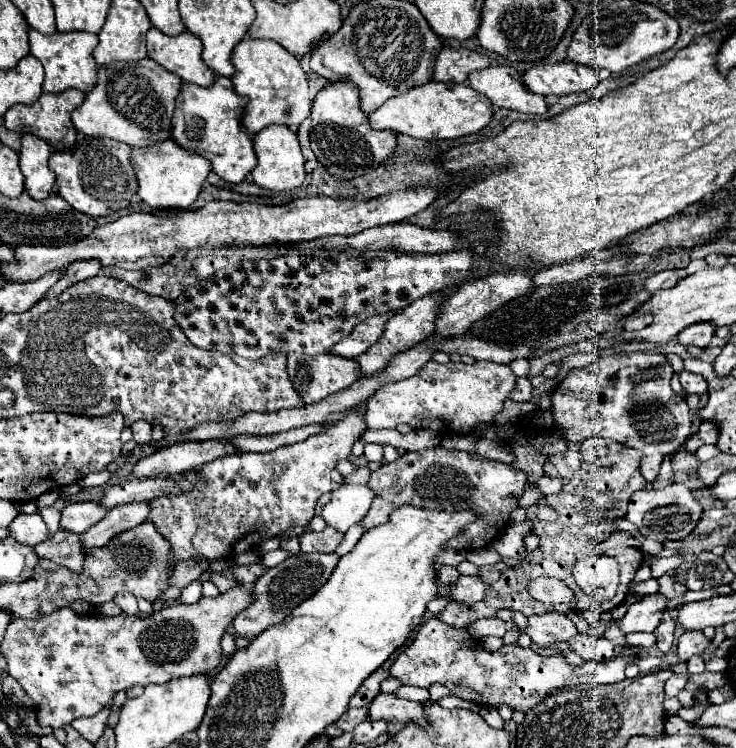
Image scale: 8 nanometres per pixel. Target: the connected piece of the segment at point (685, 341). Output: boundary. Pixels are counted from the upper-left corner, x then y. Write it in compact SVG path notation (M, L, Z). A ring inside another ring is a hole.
M697 323L697 325L691 325L687 329L683 329L675 341L681 343L681 345L695 345L695 347L707 347L711 343L711 337L715 333L715 327L713 325L707 325L707 323Z

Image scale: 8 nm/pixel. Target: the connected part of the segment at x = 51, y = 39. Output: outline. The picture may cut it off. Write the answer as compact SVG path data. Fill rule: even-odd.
M29 31L29 45L31 55L41 61L45 67L45 93L61 93L65 89L79 89L83 93L89 93L95 87L97 81L97 63L93 59L93 49L97 47L97 35L85 33L85 31L73 31L73 33L53 33L53 35L41 35L39 31Z

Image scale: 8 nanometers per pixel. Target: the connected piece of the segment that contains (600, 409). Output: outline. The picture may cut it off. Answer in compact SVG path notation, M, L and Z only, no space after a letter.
M601 351L593 365L571 369L557 385L551 397L555 421L565 429L567 441L599 435L643 451L641 473L647 483L653 483L663 457L675 453L687 441L687 435L691 435L691 409L671 389L671 377L673 369L661 353Z

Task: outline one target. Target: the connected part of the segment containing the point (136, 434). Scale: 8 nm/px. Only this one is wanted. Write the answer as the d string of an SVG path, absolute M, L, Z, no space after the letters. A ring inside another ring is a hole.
M135 421L131 425L131 431L133 431L133 439L137 443L149 443L151 441L151 431L153 427L147 423L147 421Z

